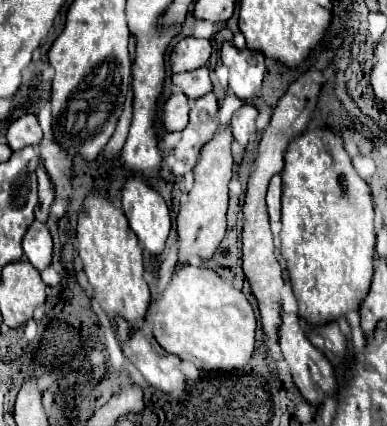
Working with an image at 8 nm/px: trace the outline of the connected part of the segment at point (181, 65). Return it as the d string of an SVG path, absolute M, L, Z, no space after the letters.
M186 37L186 39L178 41L170 53L172 71L174 73L194 71L194 69L206 65L210 55L212 55L212 41L210 39Z

